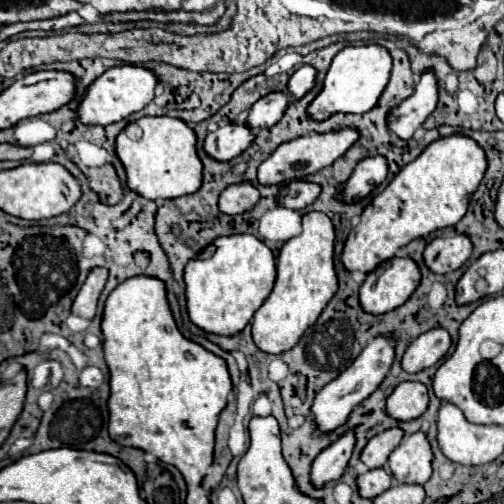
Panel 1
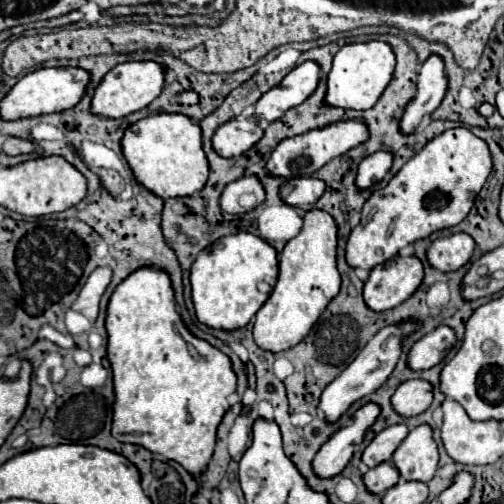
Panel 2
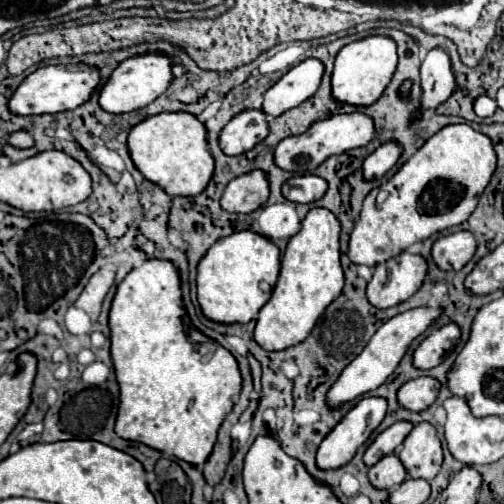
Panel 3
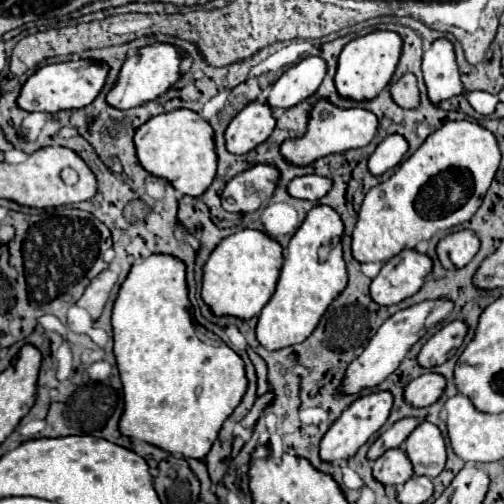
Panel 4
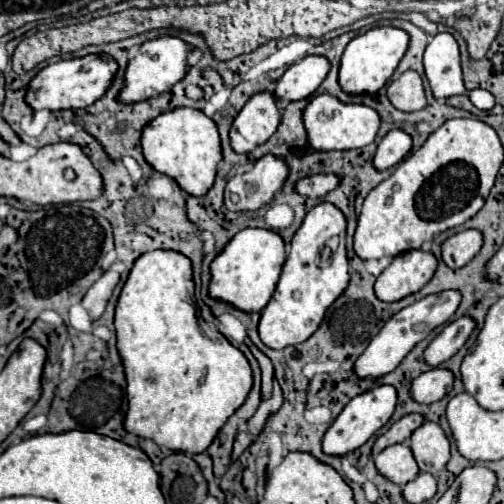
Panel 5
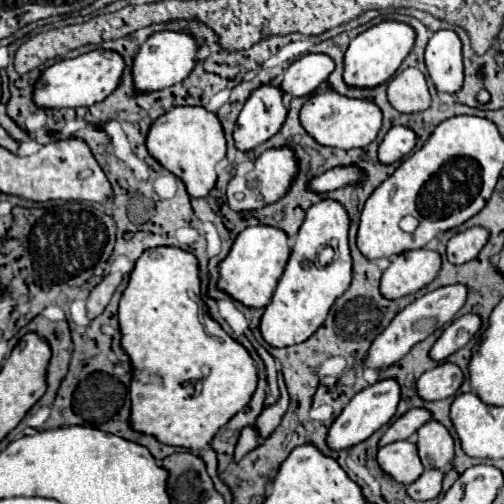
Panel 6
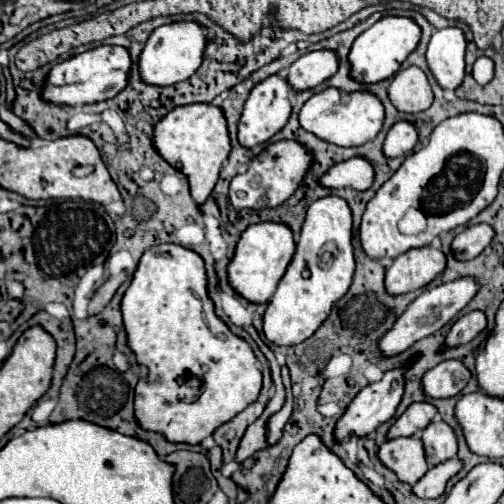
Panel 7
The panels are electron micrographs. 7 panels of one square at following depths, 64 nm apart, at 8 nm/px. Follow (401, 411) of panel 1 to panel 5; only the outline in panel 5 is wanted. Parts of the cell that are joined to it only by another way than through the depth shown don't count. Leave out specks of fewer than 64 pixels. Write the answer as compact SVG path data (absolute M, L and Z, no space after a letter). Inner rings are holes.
M432 368L412 382L412 398L422 404L442 400L454 386L454 374L448 368Z

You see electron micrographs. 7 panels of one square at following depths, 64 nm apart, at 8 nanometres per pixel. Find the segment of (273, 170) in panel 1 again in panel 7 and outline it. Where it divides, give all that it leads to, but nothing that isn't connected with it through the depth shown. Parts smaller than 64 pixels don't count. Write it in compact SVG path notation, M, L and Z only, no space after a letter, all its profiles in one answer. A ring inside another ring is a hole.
M326 88L314 94L300 110L300 124L304 130L316 134L338 146L360 146L372 140L384 124L384 106L380 98L368 90L340 92L338 88Z

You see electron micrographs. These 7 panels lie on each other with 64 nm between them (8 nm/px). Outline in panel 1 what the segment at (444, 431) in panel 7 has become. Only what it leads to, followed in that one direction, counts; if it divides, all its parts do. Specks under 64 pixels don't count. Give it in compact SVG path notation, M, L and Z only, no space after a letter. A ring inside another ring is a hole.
M418 430L406 436L388 458L388 470L394 480L404 484L424 484L432 476L432 446L426 432Z

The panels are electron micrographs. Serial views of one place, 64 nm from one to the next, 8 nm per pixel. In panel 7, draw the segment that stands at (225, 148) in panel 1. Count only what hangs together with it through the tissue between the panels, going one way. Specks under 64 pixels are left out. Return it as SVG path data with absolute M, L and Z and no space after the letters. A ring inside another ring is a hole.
M272 74L264 82L260 82L252 88L252 92L244 104L244 110L242 110L242 118L238 122L238 140L242 146L252 148L256 144L262 144L284 128L284 124L288 122L290 112L292 112L288 94L290 94L290 84L280 74Z

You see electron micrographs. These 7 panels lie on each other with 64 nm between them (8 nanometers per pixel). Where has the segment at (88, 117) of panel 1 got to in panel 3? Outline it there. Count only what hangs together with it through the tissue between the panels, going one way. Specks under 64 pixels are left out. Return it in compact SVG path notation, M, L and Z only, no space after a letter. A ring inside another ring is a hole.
M146 52L146 54L140 54L140 56L132 56L132 58L126 58L112 72L110 80L100 90L98 102L106 112L112 112L112 114L132 112L132 110L148 106L160 94L164 94L166 88L170 86L172 78L174 78L172 76L172 58L166 52Z

